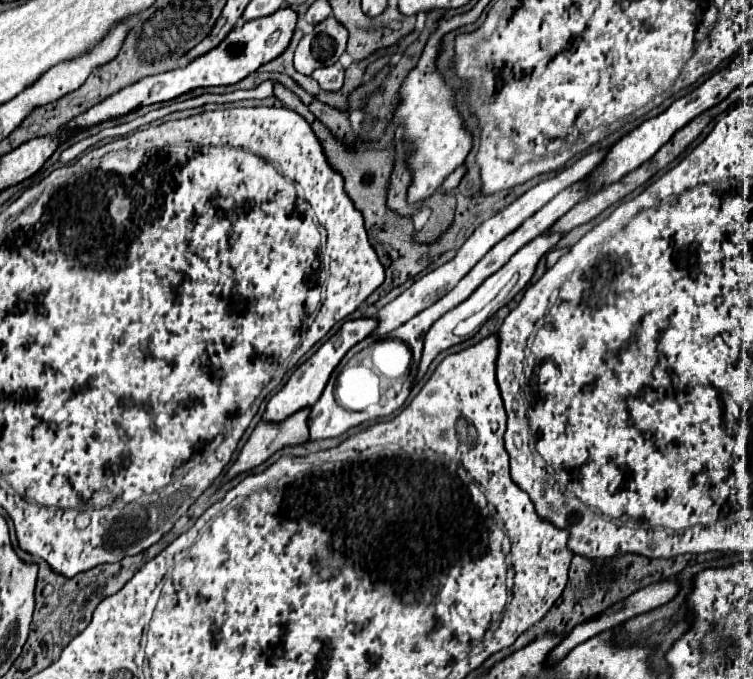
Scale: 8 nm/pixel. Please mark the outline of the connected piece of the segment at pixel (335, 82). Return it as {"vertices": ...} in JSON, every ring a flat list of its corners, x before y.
{"vertices":[[334,63,330,67,316,69,312,73,312,77,320,83,320,87,324,91,340,91,342,81,344,81,344,67,342,67,342,63]]}

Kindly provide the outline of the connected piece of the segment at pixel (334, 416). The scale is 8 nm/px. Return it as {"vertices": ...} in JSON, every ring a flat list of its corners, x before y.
{"vertices":[[332,381,326,385,322,397,314,403,308,415,308,429,310,429,310,441,316,439,328,439,328,437,340,437,352,427,358,427,362,423,374,421,378,411,348,411,340,407,334,399]]}

